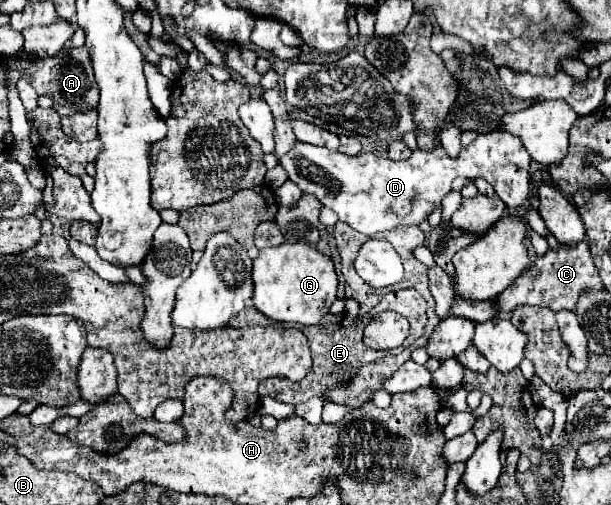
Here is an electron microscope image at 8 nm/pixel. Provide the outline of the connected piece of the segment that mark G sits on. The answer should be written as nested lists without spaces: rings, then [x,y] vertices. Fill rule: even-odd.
[[[281,243],[277,247],[267,247],[259,251],[259,257],[253,261],[253,307],[265,317],[279,323],[297,323],[297,325],[319,325],[321,319],[329,313],[329,307],[337,299],[337,273],[331,257],[319,253],[311,245],[303,243]]]

